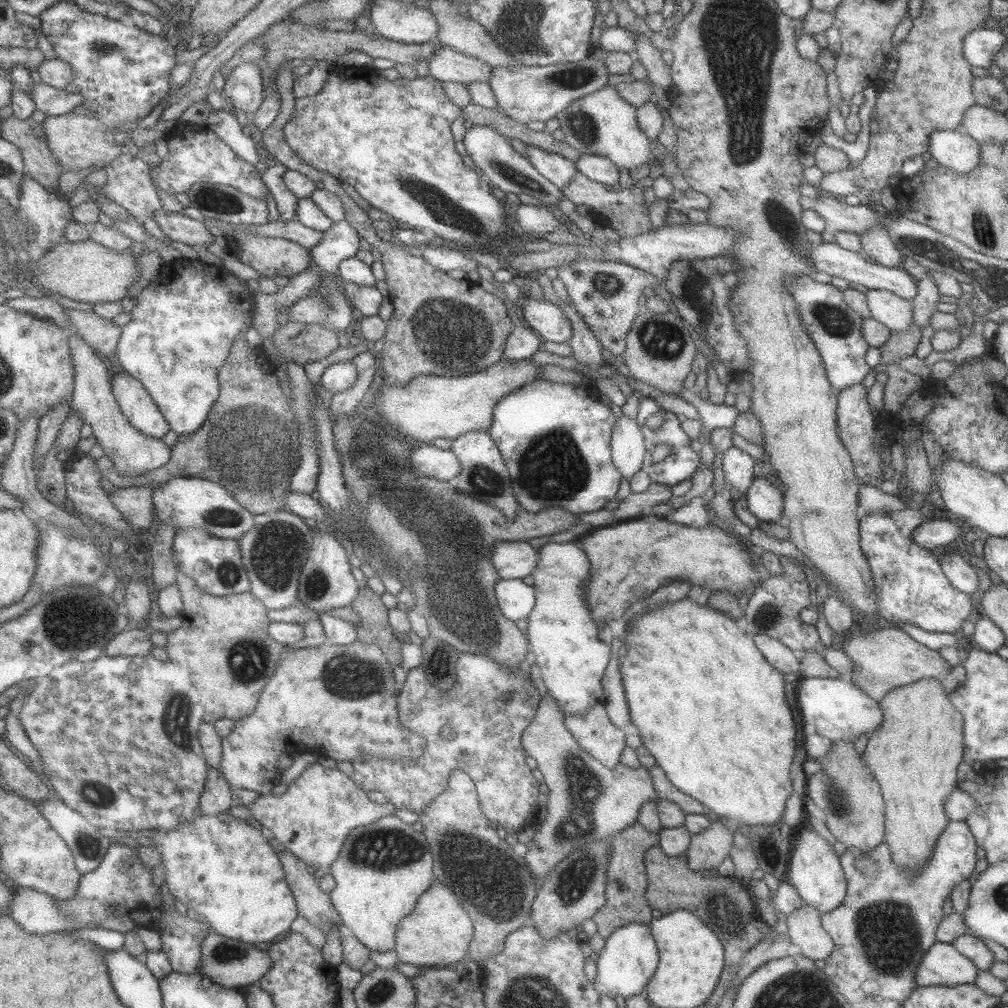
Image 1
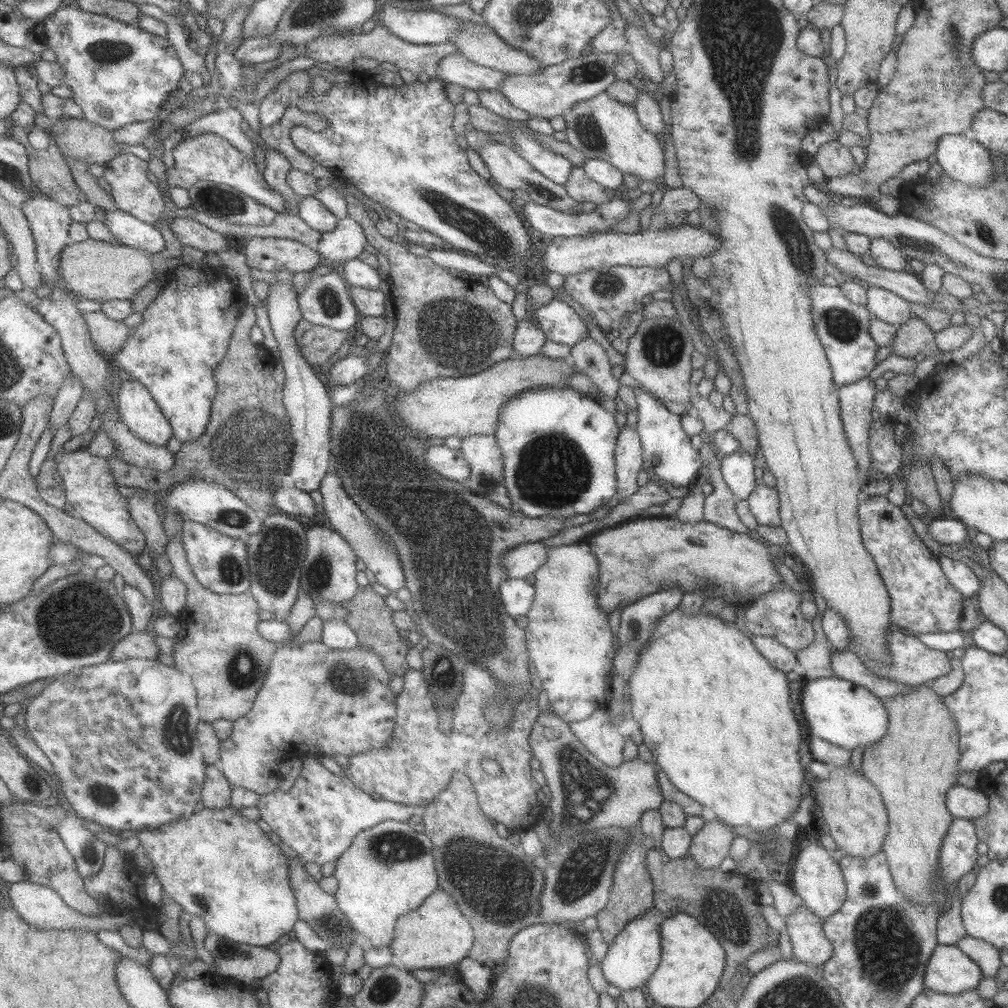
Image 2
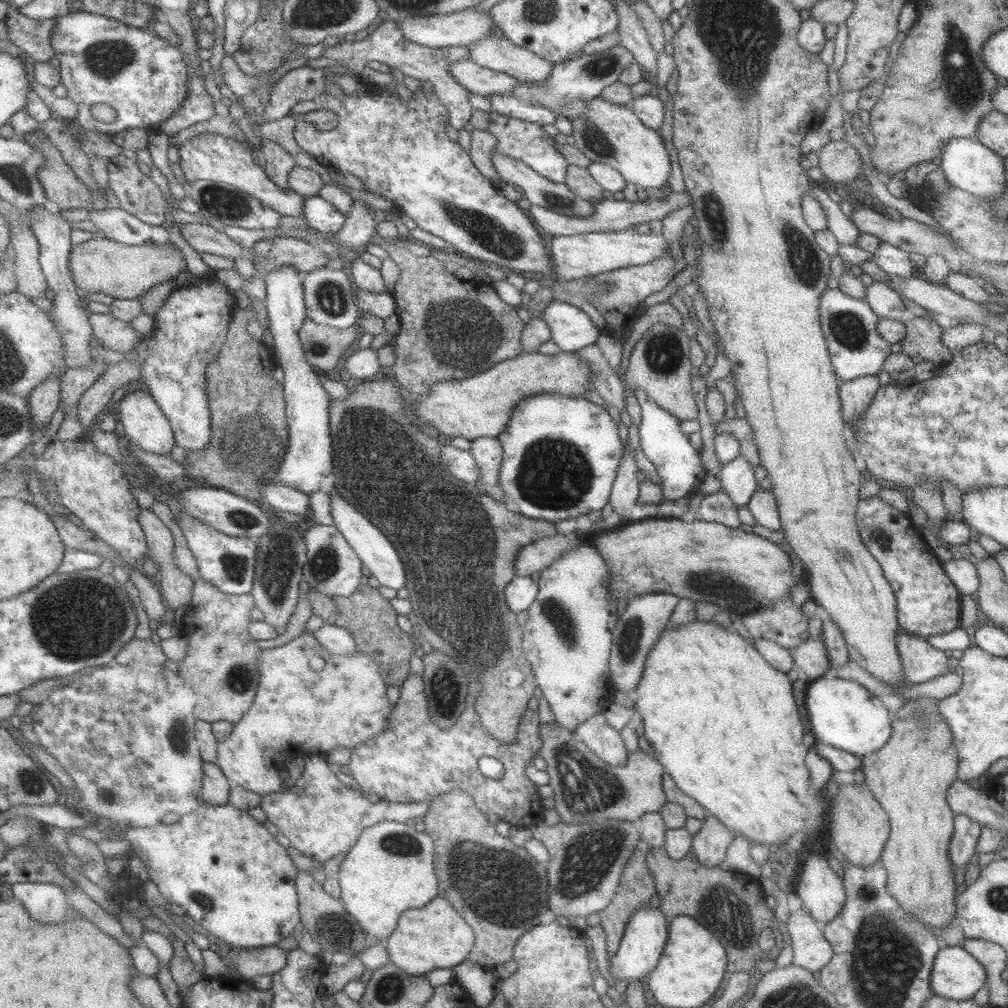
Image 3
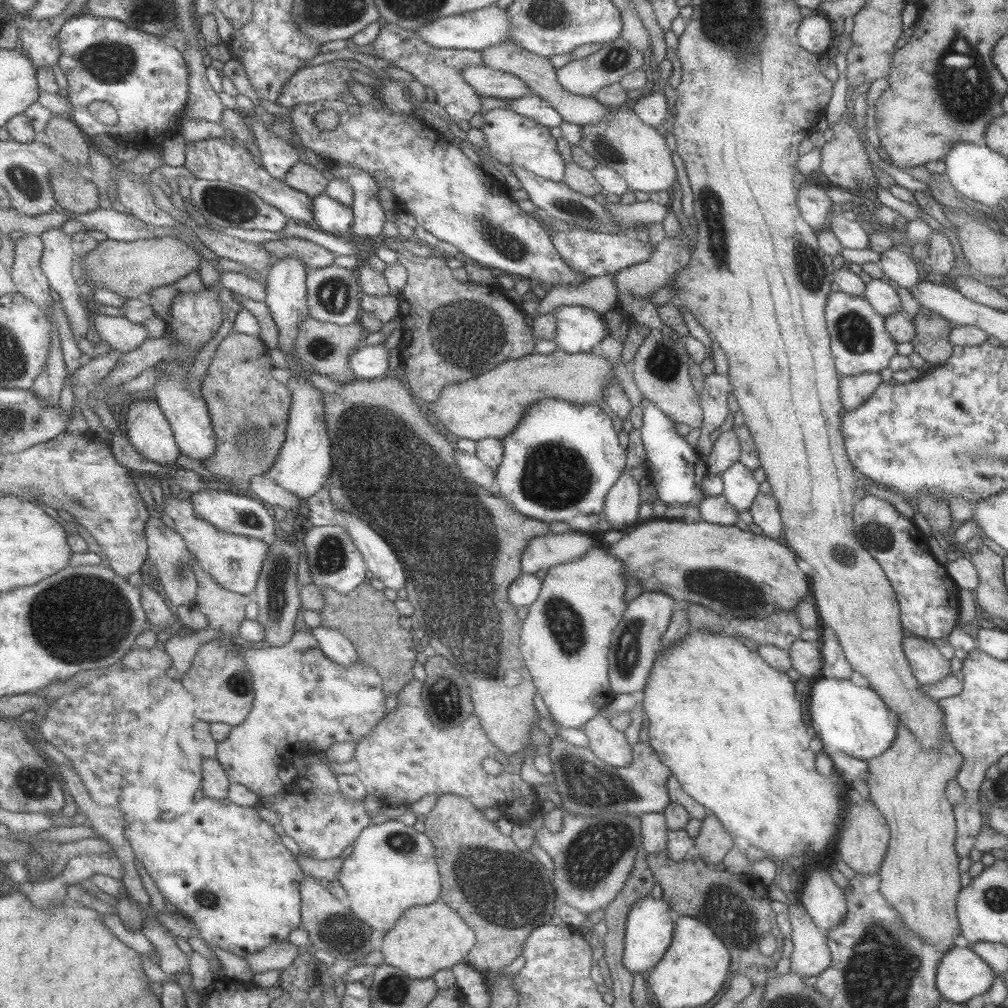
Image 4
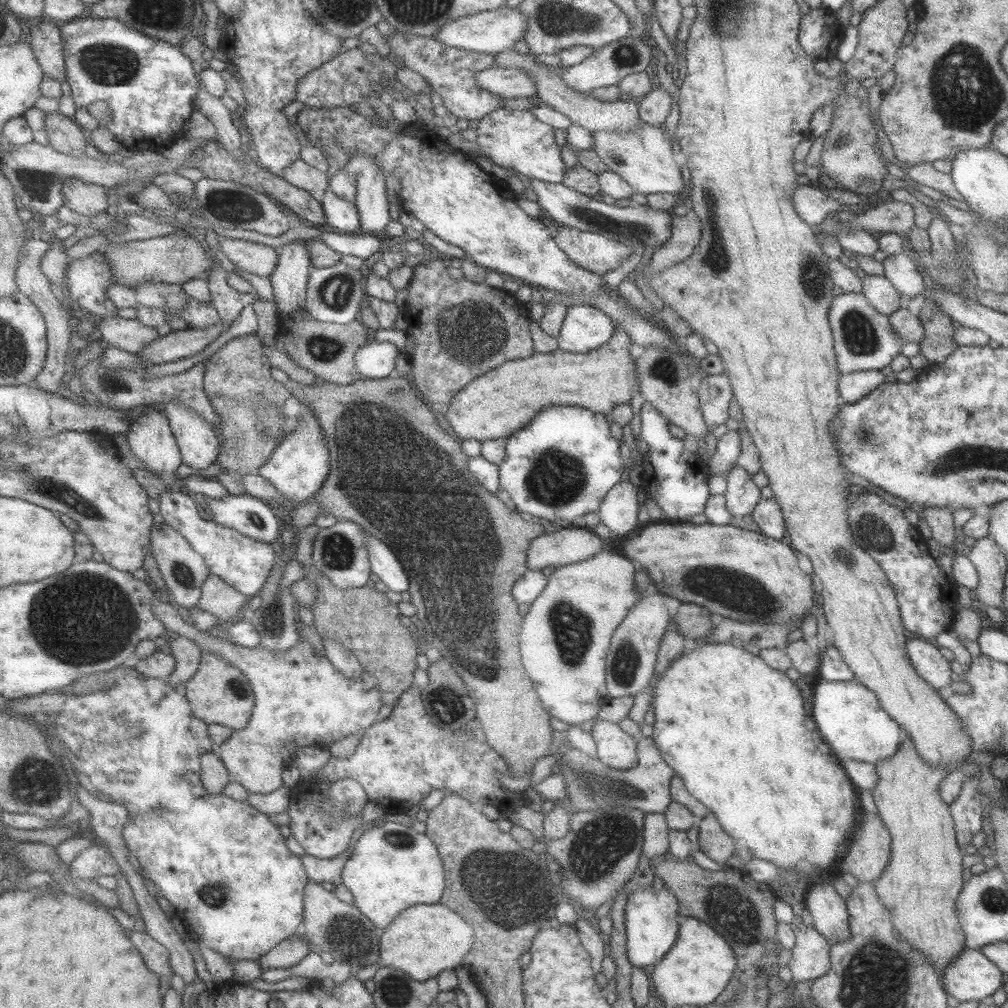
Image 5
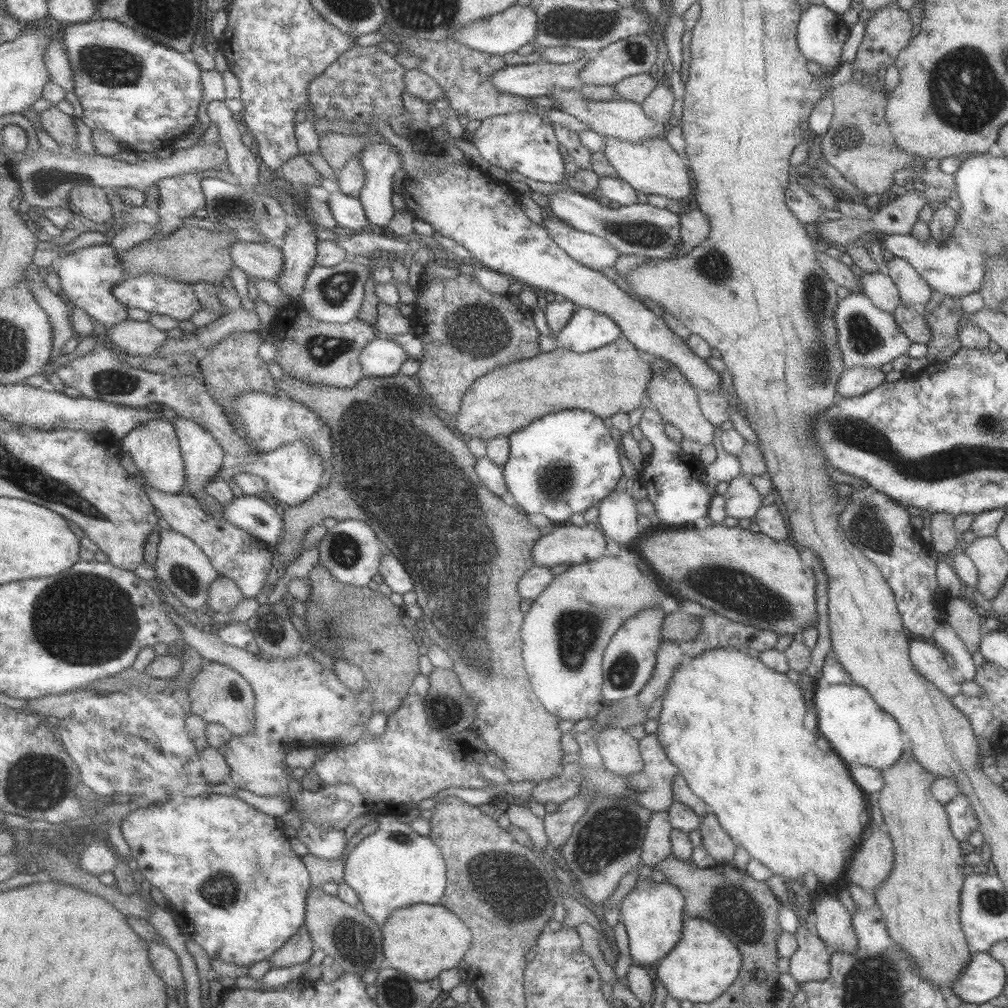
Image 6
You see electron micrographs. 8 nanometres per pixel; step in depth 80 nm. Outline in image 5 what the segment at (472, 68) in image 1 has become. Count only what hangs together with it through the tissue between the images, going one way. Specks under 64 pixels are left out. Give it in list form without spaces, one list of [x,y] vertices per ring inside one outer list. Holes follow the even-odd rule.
[[[496,66],[479,72],[476,77],[488,93],[504,99],[535,97],[538,90],[534,78],[516,68]]]

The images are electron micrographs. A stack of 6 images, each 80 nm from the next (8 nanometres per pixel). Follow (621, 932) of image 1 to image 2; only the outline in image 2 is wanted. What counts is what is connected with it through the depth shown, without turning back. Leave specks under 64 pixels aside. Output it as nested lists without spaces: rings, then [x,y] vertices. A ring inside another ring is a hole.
[[[643,915],[631,920],[622,932],[609,944],[606,956],[599,963],[609,985],[620,991],[645,989],[647,981],[661,963],[661,934],[658,920],[652,915]]]

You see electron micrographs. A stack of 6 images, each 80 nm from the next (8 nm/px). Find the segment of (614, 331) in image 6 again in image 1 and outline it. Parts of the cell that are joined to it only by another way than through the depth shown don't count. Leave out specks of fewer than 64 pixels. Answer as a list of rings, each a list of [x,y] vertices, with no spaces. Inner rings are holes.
[[[529,297],[522,306],[524,322],[544,341],[566,342],[572,336],[572,323],[560,308],[546,300]]]

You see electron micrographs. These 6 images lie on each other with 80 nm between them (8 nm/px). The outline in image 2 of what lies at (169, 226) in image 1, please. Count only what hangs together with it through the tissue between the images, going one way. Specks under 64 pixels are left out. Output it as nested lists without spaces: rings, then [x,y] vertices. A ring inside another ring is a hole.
[[[176,217],[171,228],[182,244],[204,252],[215,254],[220,250],[226,250],[228,246],[234,246],[234,242],[228,236],[208,228],[206,224],[192,217]]]

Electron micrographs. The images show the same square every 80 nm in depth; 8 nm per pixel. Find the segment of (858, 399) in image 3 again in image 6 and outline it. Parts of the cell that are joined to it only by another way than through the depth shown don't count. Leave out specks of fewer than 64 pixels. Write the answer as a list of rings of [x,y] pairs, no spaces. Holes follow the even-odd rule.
[[[871,366],[848,368],[840,376],[837,394],[843,398],[860,396],[880,386],[884,381],[885,374],[880,368],[872,368]]]

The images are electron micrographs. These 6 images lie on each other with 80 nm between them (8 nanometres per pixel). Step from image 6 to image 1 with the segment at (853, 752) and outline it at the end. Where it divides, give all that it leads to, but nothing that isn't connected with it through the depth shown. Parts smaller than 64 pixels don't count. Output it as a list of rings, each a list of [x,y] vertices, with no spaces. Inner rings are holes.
[[[806,677],[798,680],[798,702],[802,718],[815,726],[816,732],[834,741],[854,741],[861,734],[867,737],[883,721],[883,712],[872,697],[862,692],[852,680],[838,678]]]

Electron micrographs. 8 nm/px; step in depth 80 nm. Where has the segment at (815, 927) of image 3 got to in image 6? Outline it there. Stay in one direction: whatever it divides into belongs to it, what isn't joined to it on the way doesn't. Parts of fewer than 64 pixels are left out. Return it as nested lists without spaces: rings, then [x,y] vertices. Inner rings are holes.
[[[798,925],[795,931],[798,948],[789,958],[789,973],[799,983],[828,980],[831,971],[831,950],[808,927]]]

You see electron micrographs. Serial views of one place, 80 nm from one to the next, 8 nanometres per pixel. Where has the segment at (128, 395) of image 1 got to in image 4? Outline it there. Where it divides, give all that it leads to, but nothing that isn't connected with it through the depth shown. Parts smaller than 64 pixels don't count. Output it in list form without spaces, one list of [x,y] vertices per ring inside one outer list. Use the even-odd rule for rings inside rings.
[[[145,397],[130,403],[126,418],[129,440],[138,452],[160,464],[176,464],[183,449],[156,398]]]

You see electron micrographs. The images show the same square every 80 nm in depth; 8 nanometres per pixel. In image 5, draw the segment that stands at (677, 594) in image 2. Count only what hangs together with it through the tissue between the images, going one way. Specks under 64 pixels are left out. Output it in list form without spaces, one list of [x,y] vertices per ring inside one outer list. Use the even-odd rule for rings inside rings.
[[[657,590],[644,594],[618,625],[606,655],[606,684],[610,698],[634,696],[648,688],[655,676],[655,668],[662,638],[672,622],[664,595]]]

